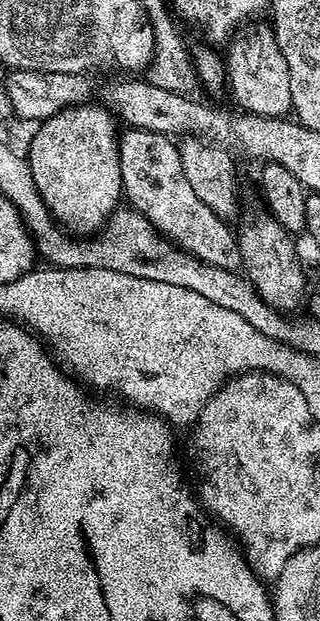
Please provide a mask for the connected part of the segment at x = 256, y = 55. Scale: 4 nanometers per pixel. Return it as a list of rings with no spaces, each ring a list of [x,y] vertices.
[[[250,22],[235,31],[228,40],[230,49],[224,52],[228,92],[234,95],[243,113],[270,118],[286,118],[292,112],[292,82],[288,78],[288,62],[280,54],[280,46],[269,23]]]

